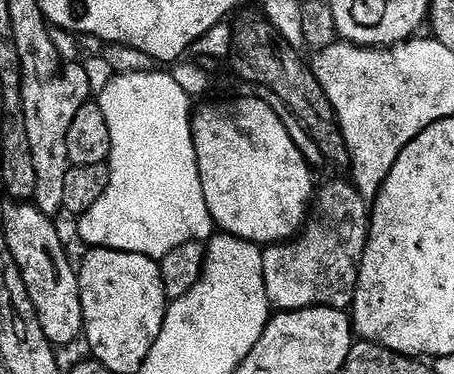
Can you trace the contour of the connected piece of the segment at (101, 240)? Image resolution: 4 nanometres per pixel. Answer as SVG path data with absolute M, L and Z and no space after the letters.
M168 71L123 73L114 75L109 86L97 98L97 103L111 126L112 154L107 161L110 184L95 206L78 219L82 240L92 249L115 249L156 260L183 244L211 240L217 227L207 208L198 156L195 154L193 100L183 86Z

